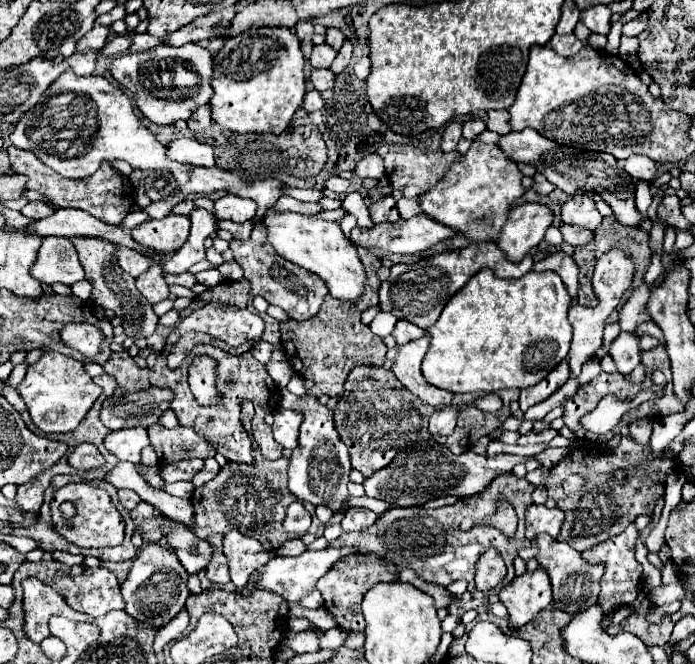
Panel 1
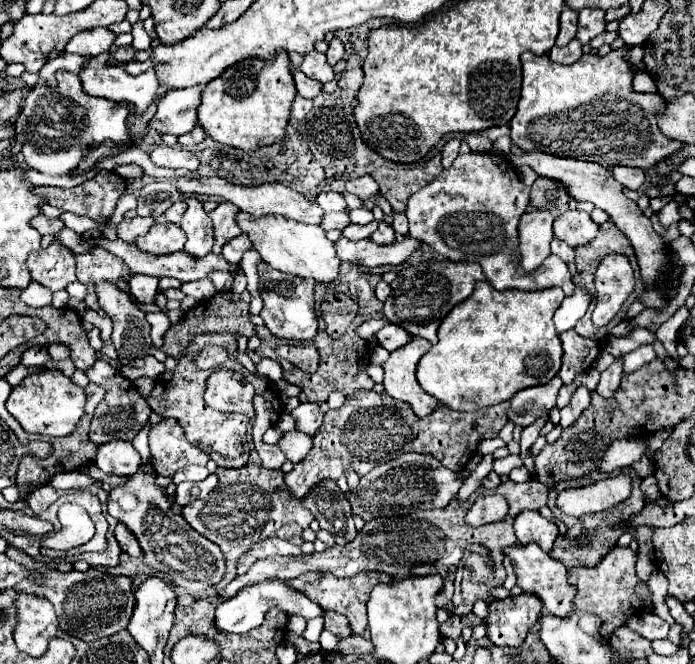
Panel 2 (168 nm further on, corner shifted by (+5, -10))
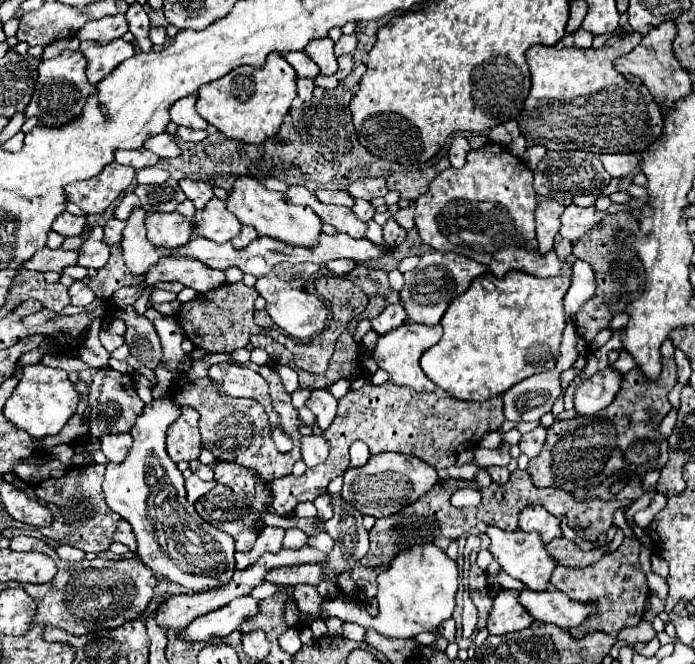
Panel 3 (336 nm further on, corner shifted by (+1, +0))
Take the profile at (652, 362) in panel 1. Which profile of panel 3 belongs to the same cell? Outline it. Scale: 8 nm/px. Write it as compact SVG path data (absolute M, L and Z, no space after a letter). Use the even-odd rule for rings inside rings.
M663 358L663 372L657 380L647 382L641 370L633 368L621 384L621 390L613 404L593 418L575 416L573 420L559 420L547 430L547 442L541 454L529 460L527 472L533 476L533 484L539 488L591 488L599 486L613 474L621 474L629 464L625 462L625 450L635 438L659 438L657 428L671 410L667 394L677 384L677 366L673 358Z

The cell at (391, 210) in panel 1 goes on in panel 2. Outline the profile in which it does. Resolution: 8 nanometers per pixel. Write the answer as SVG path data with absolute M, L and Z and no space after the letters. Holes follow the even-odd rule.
M381 220L379 226L377 226L377 230L371 234L371 238L373 238L377 244L389 244L389 242L395 240L395 232L393 232L391 224L387 224L385 220Z

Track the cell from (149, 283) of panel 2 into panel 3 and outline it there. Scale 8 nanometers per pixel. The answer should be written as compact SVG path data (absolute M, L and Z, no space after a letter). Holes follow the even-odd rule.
M141 206L135 208L125 222L121 248L123 248L125 264L133 274L145 274L149 266L153 266L153 262L157 262L159 258L159 252L147 240L145 210Z

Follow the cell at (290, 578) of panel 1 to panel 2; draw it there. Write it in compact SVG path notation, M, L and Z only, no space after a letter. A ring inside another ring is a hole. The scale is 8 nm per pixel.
M263 580L259 584L251 584L251 586L245 586L241 588L241 592L237 592L233 598L217 604L217 612L215 612L215 624L219 630L223 632L237 632L237 634L243 634L243 632L249 632L257 626L263 624L263 616L267 614L269 608L273 606L279 606L287 616L303 616L303 618L315 618L315 616L321 616L324 611L311 602L303 592L291 588L287 582L281 582L281 580Z

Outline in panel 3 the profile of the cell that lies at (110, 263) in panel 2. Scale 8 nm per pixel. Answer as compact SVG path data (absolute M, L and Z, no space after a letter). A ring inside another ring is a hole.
M93 226L89 236L85 238L85 242L79 248L77 264L85 266L85 268L99 270L101 266L105 266L107 258L109 258L109 248L103 242L103 228L101 226Z

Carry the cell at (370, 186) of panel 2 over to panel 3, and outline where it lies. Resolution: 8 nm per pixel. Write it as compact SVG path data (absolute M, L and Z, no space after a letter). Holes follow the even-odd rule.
M363 178L363 180L357 180L353 184L349 184L347 192L351 194L351 198L361 198L361 200L367 200L371 202L373 198L379 198L379 196L385 196L389 190L387 190L387 184L383 178Z

